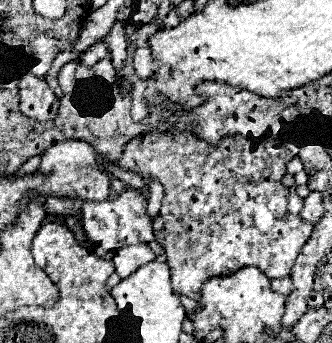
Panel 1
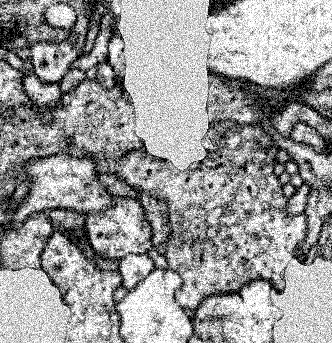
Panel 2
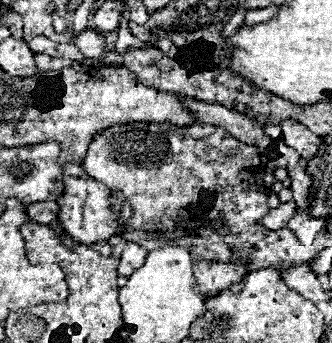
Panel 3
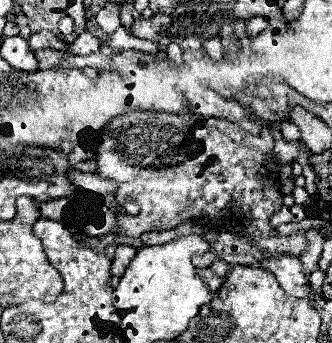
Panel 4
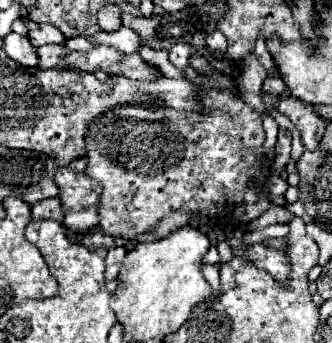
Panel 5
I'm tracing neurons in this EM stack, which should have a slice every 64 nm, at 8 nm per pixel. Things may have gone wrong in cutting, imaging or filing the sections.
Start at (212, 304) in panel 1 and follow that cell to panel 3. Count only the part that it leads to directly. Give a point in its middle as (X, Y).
(259, 326)

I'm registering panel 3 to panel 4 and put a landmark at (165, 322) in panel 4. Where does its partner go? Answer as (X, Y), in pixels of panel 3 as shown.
(170, 322)

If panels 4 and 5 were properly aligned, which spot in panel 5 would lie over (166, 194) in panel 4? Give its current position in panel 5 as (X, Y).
(160, 195)

